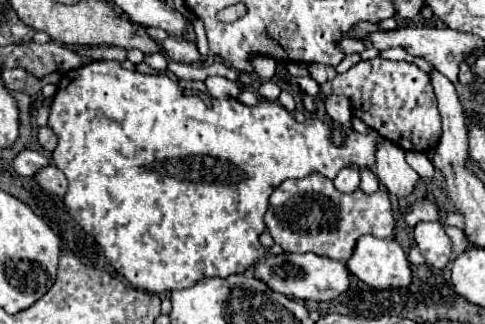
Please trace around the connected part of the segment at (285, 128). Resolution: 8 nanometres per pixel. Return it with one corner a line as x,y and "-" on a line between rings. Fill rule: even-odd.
100,60
100,62
88,62
80,68
68,70
62,74
58,82
56,96
50,104
50,116
48,116
48,126
54,130
58,136
58,146
52,152
54,164
64,172
68,180
68,190
64,194
64,206
70,212
70,216
90,234
96,238
96,242
102,246
108,262
138,290
146,290
152,294
160,292
170,292
174,288
188,288
196,280
204,276
220,276
226,278
236,272
246,272
250,266
254,266
266,252
266,248
260,244
258,236
260,232
266,230
264,224
264,212
268,208
268,198
274,192
274,188
284,182
286,178
304,178
310,172
320,172
326,178
334,178
338,170
346,166
358,166
362,168
372,168
374,166
374,156
376,156
376,143
378,139
384,139
372,128
368,134
360,134
356,130
350,130
346,136
344,146
334,146
330,142
330,126
324,124
318,118
308,118
302,124
294,120
294,116
284,110
278,102
268,102
260,100
256,106
244,106
236,98
214,98
204,82
184,82
184,80
174,80
168,74
140,74
136,70
126,70
122,68
120,62
116,60

